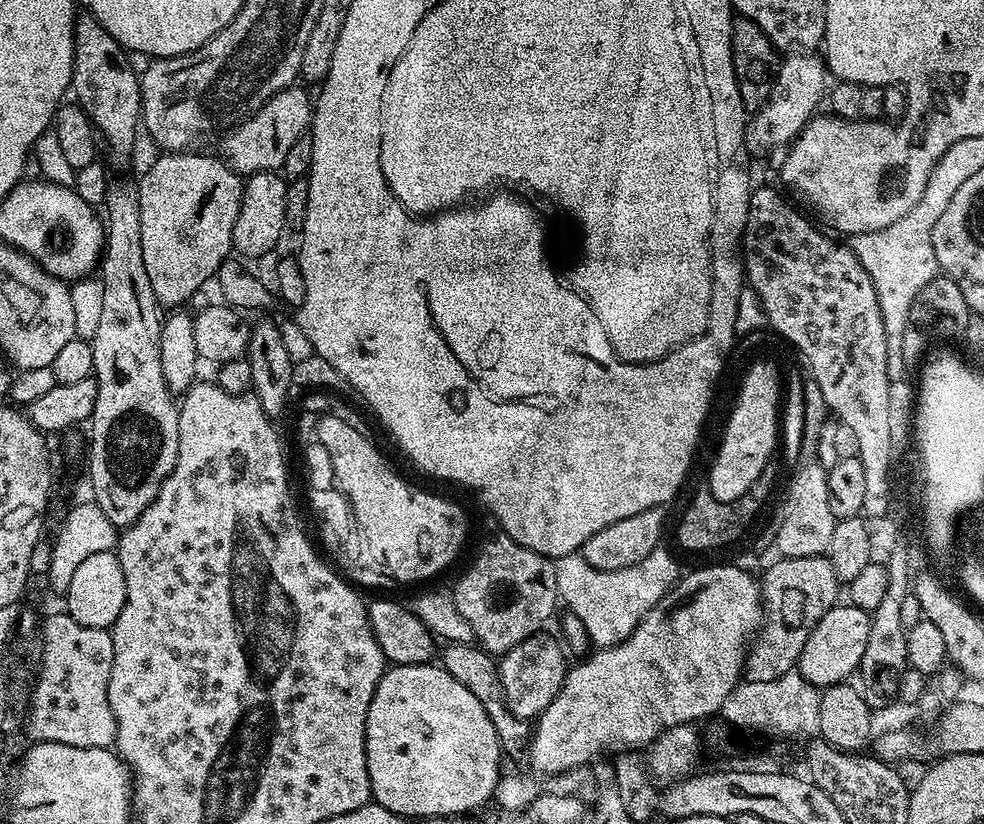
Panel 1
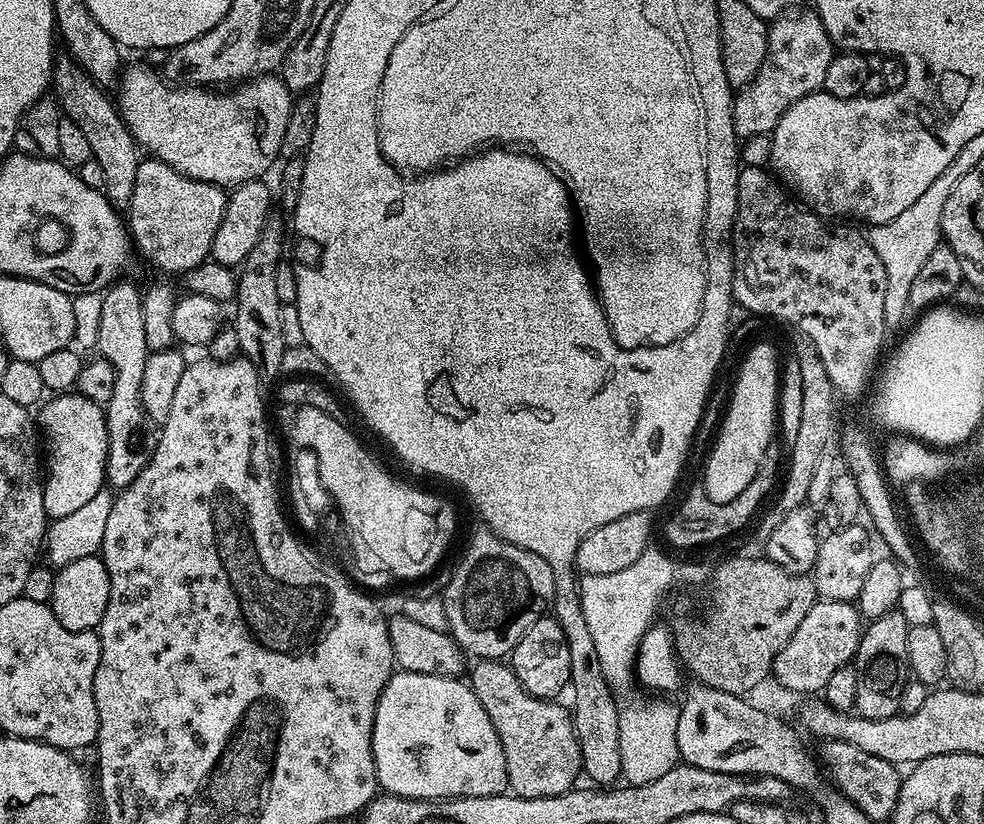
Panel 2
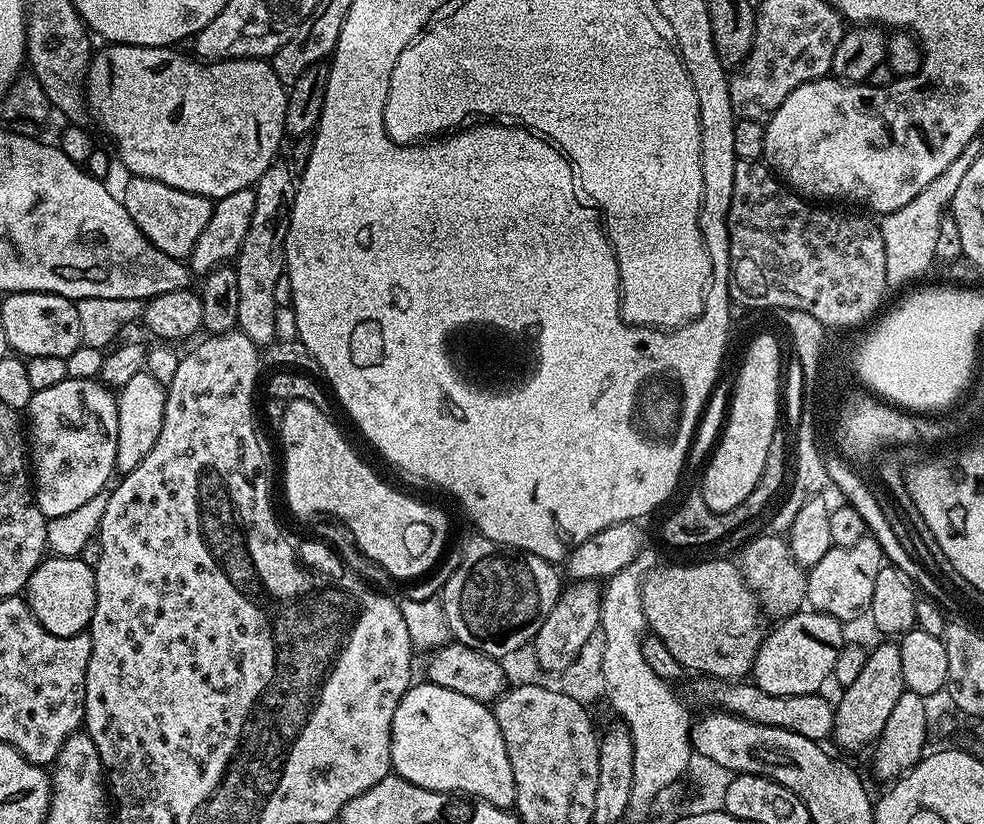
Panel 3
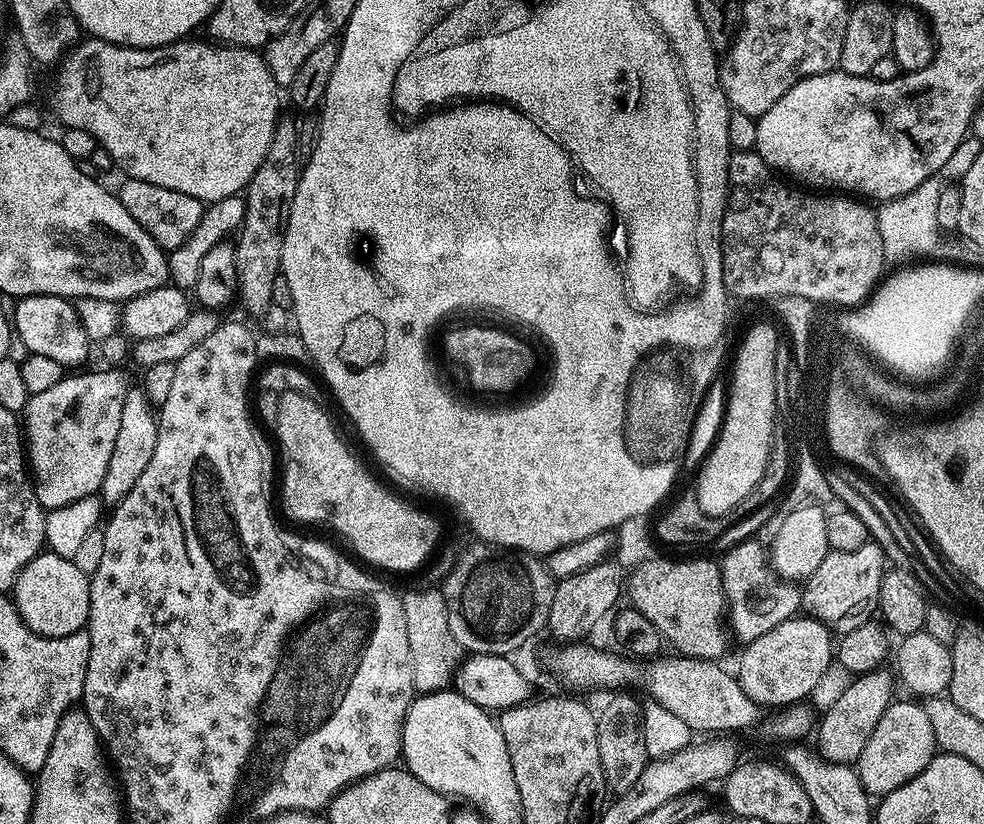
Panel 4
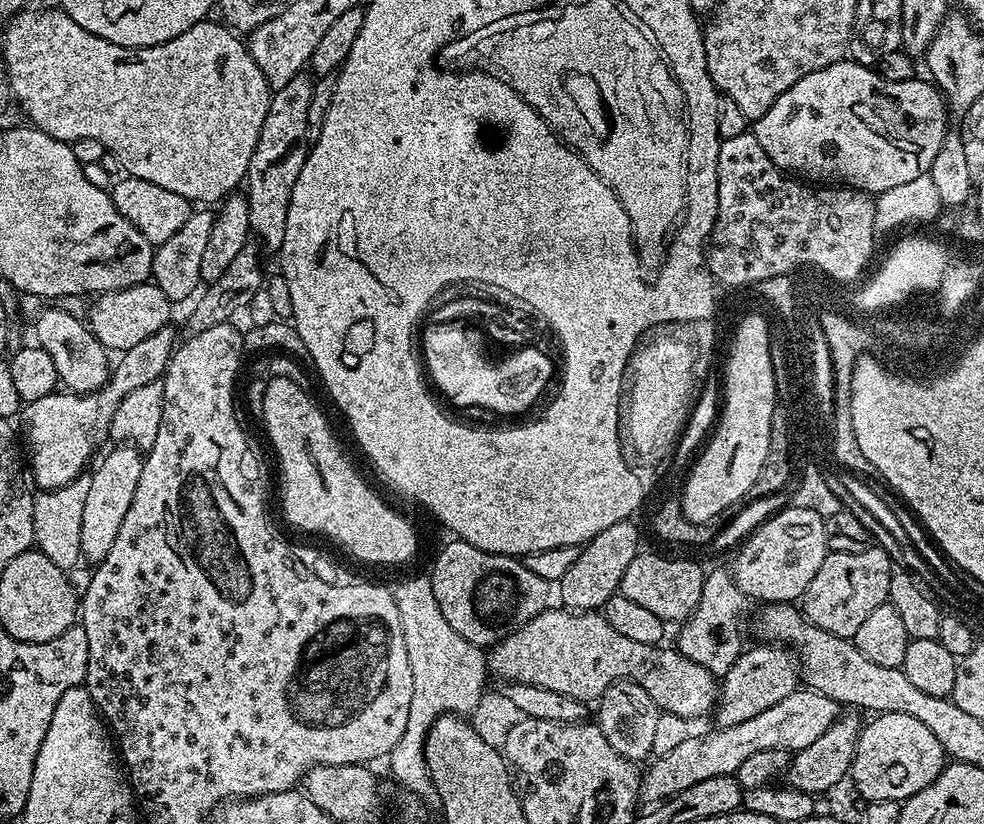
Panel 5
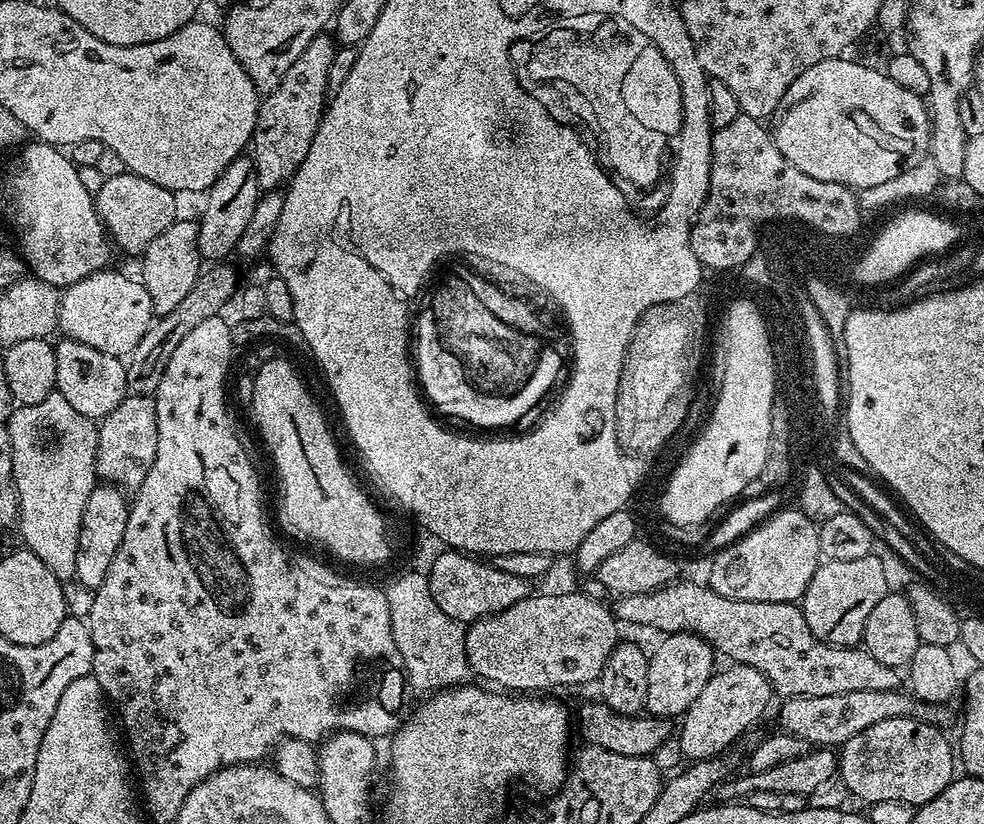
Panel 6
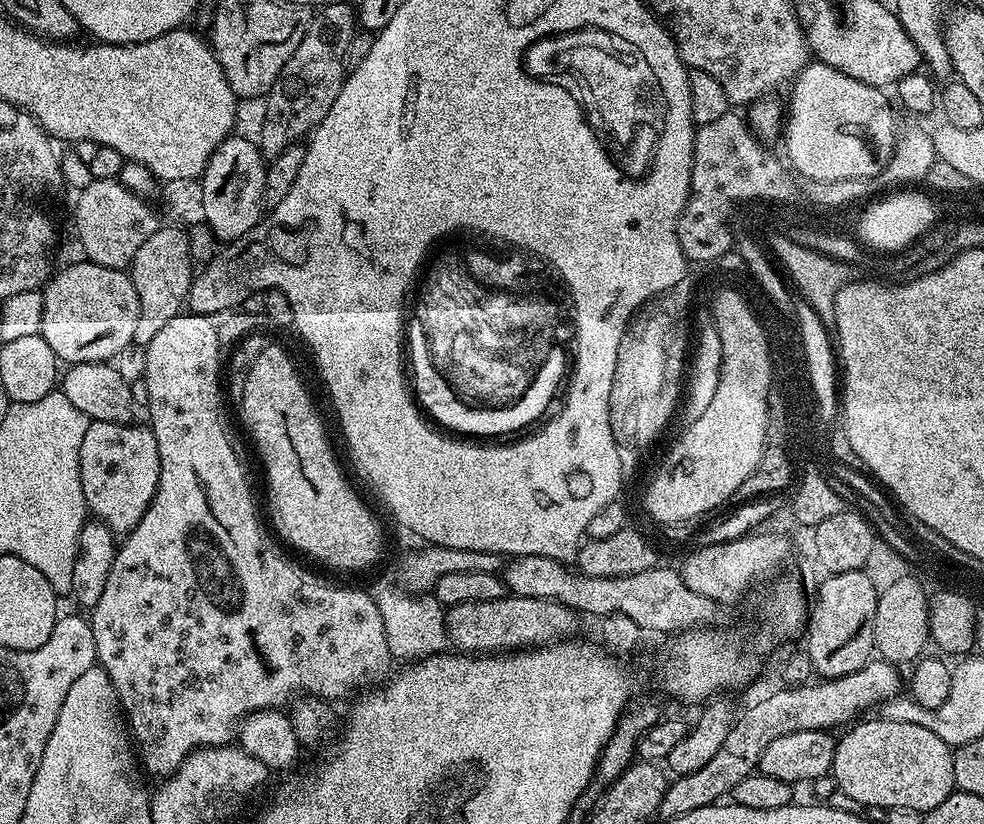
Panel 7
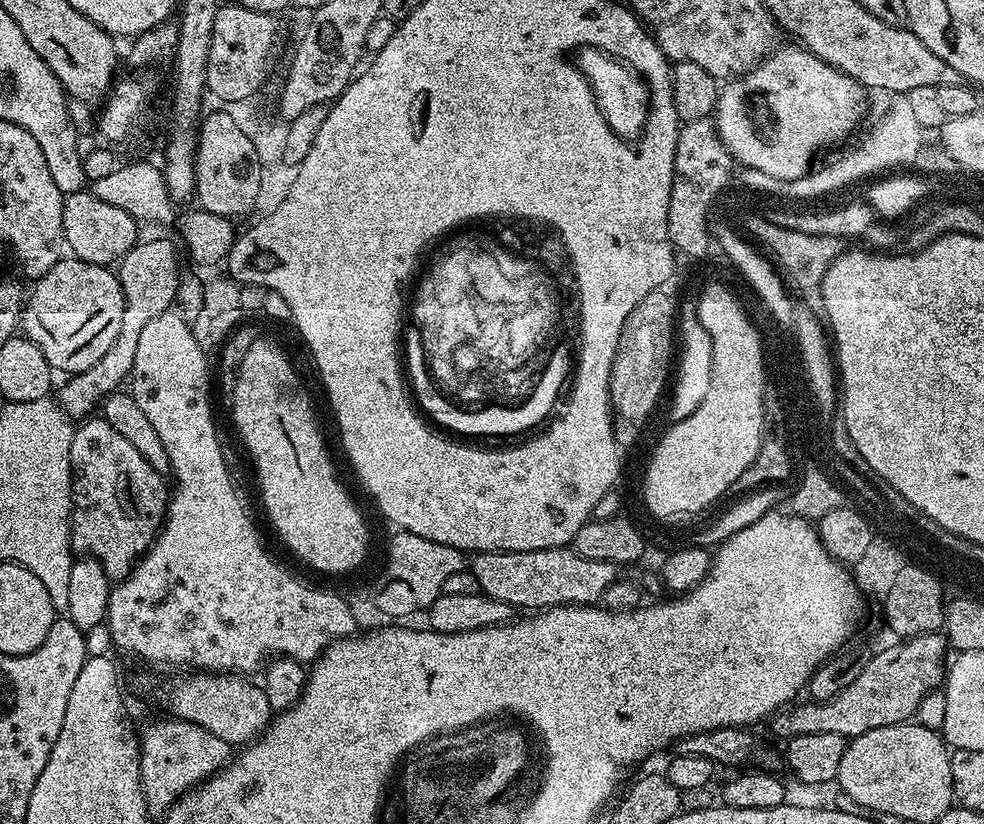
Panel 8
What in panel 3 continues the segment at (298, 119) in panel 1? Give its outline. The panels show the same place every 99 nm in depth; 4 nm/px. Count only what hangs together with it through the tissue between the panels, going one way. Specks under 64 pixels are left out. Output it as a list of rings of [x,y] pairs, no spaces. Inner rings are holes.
[[[133,44],[103,45],[105,48],[93,51],[92,63],[88,66],[88,78],[86,81],[86,103],[91,115],[96,116],[98,123],[104,127],[104,132],[116,143],[115,155],[120,155],[120,160],[129,168],[132,176],[142,178],[154,178],[158,182],[166,182],[166,186],[174,186],[174,190],[186,190],[190,194],[205,196],[213,202],[226,198],[226,194],[234,194],[234,190],[252,188],[256,180],[272,167],[277,159],[276,151],[280,143],[286,140],[284,123],[286,122],[286,102],[288,101],[288,88],[274,74],[271,63],[267,59],[262,60],[213,60],[205,62],[191,55],[183,56],[176,52],[175,47],[151,48],[150,46],[134,46]]]

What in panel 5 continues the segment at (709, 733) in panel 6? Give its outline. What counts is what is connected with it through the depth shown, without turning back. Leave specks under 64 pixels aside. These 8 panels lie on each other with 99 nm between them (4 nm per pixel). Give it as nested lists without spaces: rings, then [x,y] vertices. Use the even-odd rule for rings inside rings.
[[[760,642],[757,648],[749,647],[730,666],[730,670],[719,681],[718,699],[714,709],[715,723],[721,728],[738,726],[738,722],[747,722],[762,710],[770,710],[786,694],[795,692],[801,683],[798,661],[787,647],[777,646],[772,642]]]

